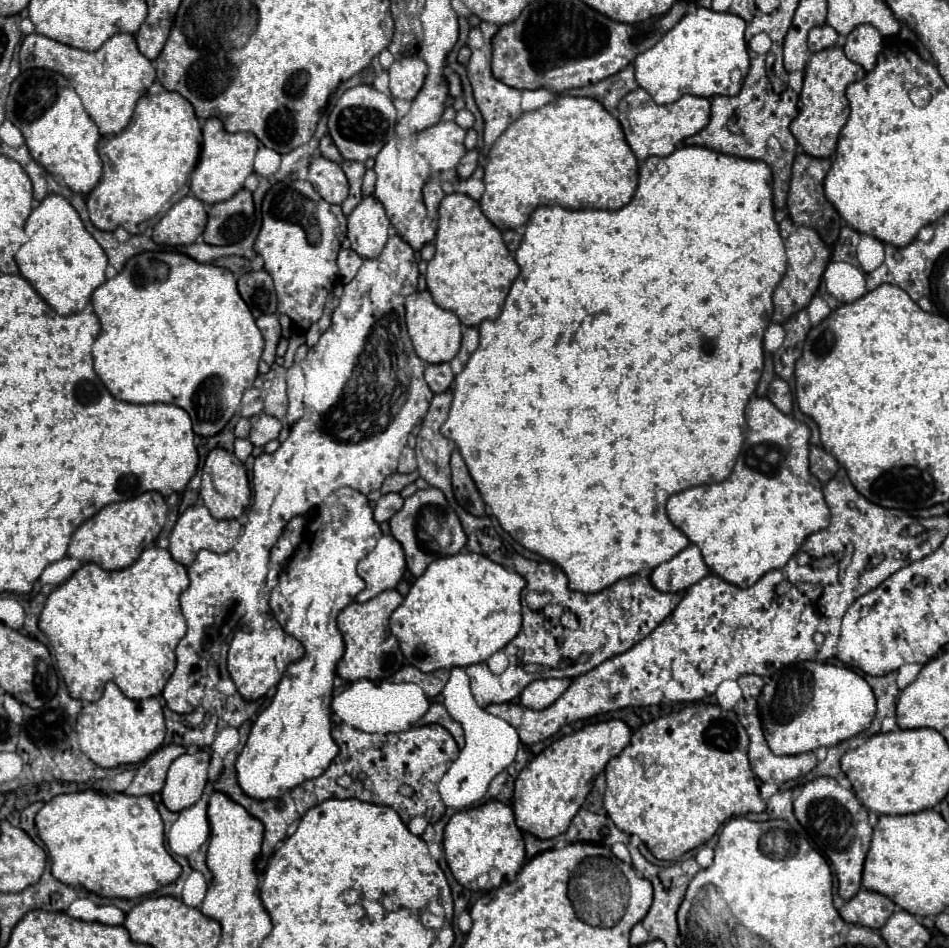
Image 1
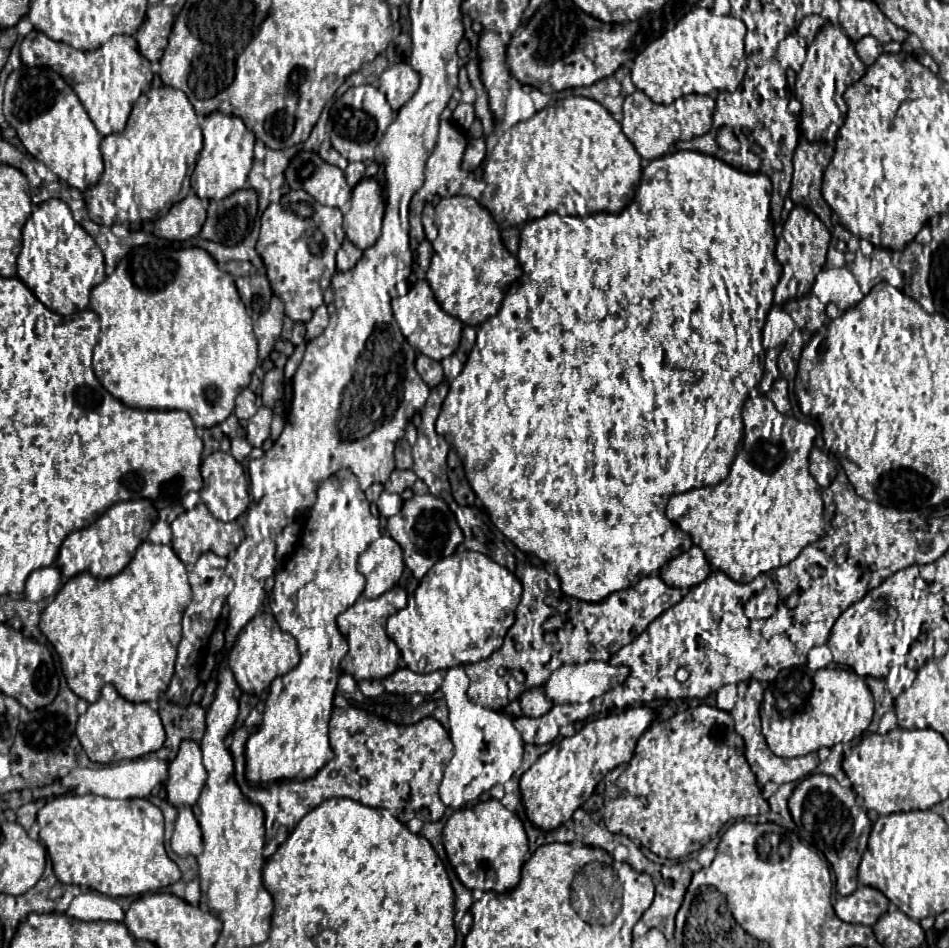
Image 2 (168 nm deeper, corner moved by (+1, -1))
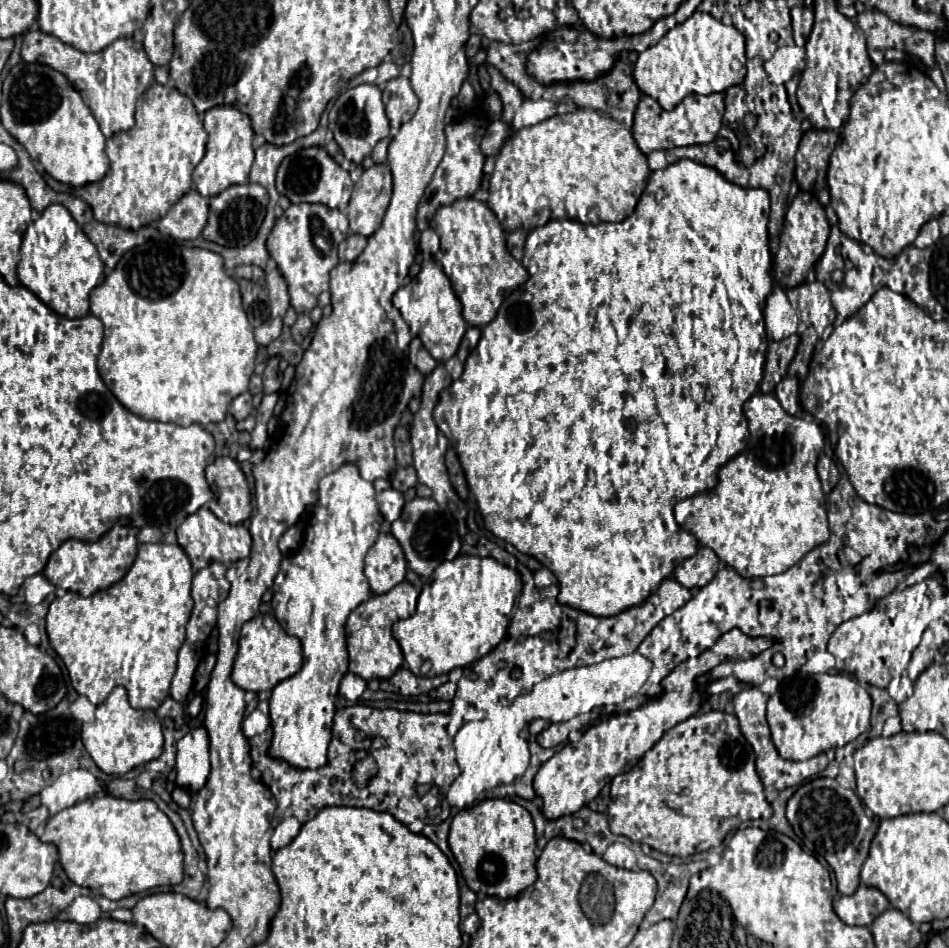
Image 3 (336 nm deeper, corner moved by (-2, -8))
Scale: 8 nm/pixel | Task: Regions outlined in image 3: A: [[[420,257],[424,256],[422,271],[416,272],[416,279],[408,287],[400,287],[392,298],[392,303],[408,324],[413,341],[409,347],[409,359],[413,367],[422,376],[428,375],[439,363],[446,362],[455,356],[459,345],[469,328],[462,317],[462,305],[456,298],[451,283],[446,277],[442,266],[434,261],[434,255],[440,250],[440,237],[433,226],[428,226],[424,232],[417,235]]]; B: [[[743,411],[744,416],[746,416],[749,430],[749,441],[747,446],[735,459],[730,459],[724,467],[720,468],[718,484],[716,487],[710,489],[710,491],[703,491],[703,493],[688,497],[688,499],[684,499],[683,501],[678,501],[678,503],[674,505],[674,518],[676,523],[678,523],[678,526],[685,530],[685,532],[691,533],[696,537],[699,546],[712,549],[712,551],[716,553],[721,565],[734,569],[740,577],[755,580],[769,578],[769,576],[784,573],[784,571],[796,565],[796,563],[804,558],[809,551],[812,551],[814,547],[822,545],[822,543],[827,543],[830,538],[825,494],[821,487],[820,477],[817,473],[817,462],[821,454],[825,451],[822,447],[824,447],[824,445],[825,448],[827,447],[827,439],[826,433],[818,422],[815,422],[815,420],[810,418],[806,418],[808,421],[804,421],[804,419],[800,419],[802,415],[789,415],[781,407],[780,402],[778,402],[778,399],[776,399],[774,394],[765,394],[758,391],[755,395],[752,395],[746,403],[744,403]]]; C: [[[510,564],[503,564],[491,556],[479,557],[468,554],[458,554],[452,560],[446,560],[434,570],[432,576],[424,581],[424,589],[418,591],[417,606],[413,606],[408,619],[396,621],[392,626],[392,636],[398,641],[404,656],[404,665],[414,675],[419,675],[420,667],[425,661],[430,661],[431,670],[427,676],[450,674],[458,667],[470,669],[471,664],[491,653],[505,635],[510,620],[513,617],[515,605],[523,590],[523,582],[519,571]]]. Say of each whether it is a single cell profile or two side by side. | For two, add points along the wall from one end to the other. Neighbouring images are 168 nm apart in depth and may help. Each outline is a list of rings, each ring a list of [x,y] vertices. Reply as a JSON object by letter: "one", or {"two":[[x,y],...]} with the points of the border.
{"A":{"two":[[413,338],[415,337],[439,362]]},"B":"one","C":"one"}

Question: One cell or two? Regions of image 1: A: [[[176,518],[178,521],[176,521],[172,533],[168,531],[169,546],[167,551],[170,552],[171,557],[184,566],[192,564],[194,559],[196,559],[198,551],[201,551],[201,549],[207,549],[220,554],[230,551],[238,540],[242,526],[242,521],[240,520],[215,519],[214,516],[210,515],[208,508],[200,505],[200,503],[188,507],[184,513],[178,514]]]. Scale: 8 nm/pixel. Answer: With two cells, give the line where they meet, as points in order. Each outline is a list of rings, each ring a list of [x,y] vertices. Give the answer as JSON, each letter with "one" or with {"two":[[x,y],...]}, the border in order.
{"A":"one"}

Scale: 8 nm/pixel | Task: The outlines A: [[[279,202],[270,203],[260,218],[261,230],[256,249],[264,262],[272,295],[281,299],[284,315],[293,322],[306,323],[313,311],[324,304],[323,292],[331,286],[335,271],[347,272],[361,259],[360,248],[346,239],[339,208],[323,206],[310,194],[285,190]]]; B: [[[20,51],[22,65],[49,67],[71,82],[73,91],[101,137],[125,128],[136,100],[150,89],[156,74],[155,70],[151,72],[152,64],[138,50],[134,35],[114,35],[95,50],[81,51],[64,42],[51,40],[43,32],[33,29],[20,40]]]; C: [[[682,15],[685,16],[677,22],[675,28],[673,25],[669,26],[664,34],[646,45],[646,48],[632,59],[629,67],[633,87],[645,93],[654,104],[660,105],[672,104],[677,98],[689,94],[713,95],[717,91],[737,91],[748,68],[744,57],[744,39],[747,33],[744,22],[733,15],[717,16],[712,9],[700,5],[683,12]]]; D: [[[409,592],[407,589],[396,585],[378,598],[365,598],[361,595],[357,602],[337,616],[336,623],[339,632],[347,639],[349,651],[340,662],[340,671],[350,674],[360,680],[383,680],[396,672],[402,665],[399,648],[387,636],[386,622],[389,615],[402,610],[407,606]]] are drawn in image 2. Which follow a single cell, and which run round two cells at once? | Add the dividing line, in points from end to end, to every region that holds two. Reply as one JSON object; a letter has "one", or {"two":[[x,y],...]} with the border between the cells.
{"A":{"two":[[345,238],[335,253],[335,267],[337,270]]},"B":"one","C":"one","D":"one"}

